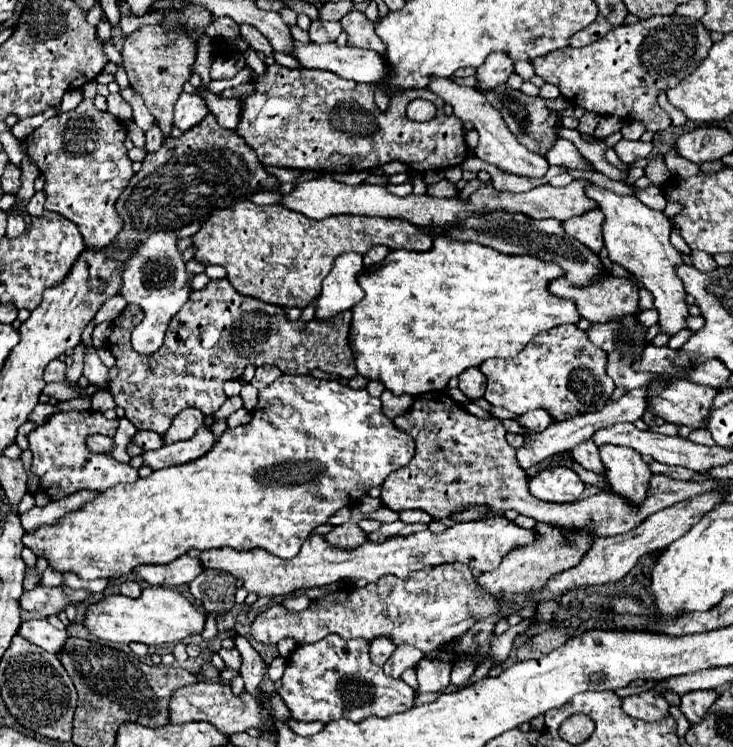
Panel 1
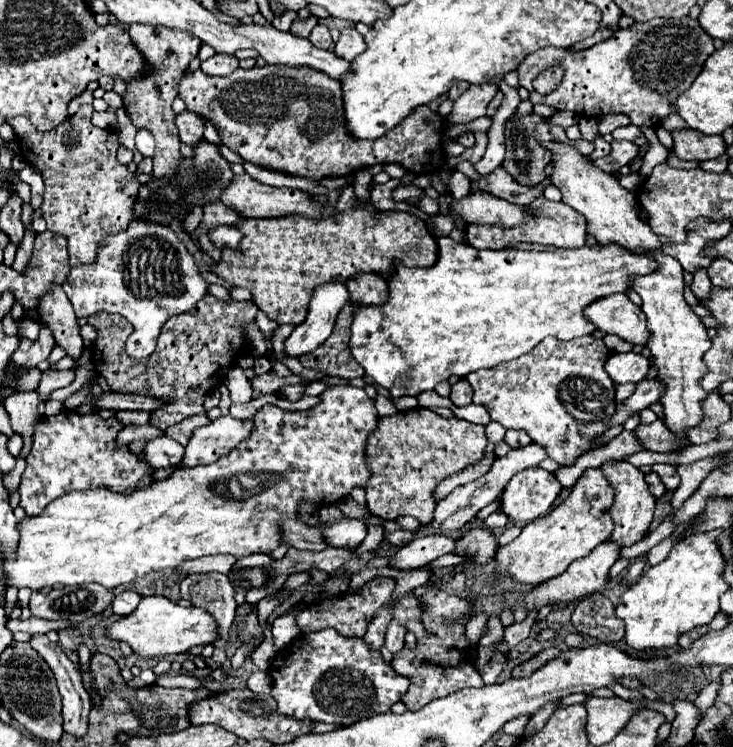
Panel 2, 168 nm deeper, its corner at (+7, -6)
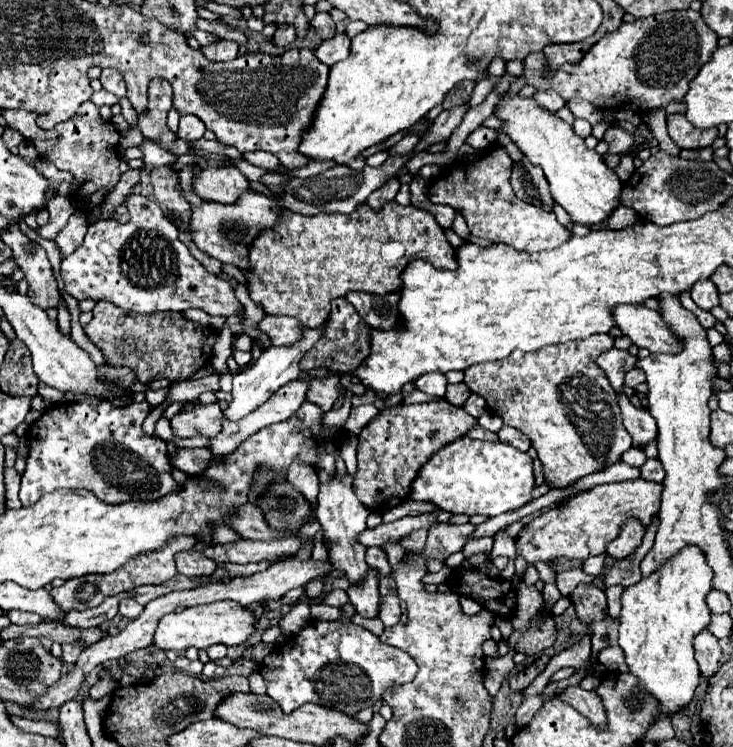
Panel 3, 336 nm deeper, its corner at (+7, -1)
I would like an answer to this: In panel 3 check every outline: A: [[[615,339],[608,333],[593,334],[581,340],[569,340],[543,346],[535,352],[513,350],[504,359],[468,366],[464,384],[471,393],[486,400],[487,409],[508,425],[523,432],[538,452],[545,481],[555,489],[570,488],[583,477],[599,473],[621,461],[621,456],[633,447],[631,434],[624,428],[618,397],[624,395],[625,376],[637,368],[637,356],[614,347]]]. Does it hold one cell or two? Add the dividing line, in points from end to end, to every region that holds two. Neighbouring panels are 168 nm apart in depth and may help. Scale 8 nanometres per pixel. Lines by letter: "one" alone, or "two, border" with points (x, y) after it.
A: two, border (613, 347), (602, 352), (595, 359), (595, 363), (619, 396)

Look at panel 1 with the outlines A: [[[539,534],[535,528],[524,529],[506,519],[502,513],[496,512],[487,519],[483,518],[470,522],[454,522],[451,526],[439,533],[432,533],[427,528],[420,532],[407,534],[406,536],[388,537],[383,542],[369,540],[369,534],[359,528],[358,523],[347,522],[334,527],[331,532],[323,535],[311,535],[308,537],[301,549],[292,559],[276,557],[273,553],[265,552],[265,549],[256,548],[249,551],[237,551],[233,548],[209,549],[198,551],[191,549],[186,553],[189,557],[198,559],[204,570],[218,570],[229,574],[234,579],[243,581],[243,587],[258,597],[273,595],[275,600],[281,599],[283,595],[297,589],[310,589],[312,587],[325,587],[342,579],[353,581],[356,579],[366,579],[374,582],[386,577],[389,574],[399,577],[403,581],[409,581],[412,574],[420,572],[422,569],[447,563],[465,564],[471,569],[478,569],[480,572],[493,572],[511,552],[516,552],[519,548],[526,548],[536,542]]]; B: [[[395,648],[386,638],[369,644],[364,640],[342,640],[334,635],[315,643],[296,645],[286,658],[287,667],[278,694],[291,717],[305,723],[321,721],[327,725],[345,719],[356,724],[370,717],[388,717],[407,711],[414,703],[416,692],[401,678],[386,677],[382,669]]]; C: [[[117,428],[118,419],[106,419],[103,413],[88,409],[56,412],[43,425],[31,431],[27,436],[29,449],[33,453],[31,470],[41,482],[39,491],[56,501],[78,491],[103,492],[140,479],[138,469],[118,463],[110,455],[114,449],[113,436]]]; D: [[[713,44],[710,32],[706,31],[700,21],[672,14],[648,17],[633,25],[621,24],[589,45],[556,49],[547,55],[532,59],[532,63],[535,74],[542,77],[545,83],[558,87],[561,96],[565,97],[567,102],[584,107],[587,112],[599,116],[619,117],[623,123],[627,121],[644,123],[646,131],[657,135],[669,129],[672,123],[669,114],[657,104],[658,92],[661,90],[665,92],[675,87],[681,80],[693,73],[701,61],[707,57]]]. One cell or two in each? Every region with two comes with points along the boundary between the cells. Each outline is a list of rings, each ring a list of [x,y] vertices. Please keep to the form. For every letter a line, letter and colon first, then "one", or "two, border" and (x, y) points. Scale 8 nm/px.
A: two, border (324, 536), (331, 544), (340, 548), (353, 548), (368, 540)
B: two, border (370, 644), (368, 646), (369, 659), (381, 667)
C: two, border (112, 438), (108, 435), (92, 433), (85, 439), (85, 444), (90, 451), (109, 454)
D: one

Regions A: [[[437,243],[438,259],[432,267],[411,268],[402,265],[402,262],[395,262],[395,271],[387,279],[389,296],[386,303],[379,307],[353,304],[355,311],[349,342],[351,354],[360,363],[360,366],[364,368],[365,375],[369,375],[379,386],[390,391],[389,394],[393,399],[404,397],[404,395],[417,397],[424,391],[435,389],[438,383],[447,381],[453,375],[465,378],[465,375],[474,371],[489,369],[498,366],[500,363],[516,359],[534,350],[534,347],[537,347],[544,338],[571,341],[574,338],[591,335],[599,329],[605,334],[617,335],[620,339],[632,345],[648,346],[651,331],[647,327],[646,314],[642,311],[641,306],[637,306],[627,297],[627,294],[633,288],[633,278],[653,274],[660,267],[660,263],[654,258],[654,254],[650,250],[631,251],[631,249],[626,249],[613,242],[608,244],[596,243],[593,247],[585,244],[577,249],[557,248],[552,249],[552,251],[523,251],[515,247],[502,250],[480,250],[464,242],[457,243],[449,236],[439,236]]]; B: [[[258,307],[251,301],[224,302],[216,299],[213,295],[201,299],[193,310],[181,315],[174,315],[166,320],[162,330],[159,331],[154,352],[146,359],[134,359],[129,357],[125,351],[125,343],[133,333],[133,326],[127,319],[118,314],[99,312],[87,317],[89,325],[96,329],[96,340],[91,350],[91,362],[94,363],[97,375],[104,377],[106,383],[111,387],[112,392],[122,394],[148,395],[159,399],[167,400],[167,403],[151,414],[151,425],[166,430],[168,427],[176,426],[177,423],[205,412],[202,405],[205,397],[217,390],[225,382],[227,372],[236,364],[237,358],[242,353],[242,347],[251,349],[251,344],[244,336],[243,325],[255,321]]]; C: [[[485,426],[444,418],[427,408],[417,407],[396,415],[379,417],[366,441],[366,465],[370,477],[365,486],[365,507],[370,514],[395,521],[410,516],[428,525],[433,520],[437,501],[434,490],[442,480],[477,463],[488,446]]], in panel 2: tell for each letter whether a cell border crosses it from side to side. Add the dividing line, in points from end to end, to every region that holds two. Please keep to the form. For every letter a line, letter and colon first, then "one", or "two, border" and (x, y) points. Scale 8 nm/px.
A: two, border (626, 294), (612, 293), (592, 302), (584, 310), (585, 315), (597, 328)
B: one
C: one

